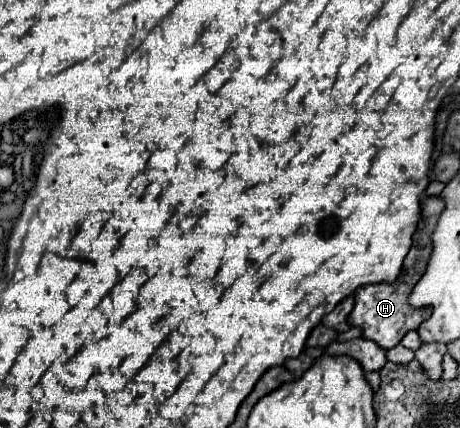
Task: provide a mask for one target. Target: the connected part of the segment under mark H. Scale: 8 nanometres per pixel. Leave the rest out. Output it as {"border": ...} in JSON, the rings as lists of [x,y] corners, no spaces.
{"border":[[[425,197],[421,203],[421,219],[417,223],[417,231],[413,235],[413,247],[407,253],[405,261],[403,261],[403,269],[399,273],[399,277],[389,283],[389,285],[365,285],[359,287],[355,291],[355,307],[349,315],[349,325],[353,327],[361,327],[361,337],[375,341],[381,349],[391,349],[395,347],[403,335],[411,329],[417,329],[425,319],[429,319],[431,311],[429,309],[415,309],[407,303],[409,293],[413,291],[413,285],[421,279],[425,267],[427,267],[427,259],[431,255],[431,233],[435,229],[435,223],[443,211],[443,199],[441,197]]]}

